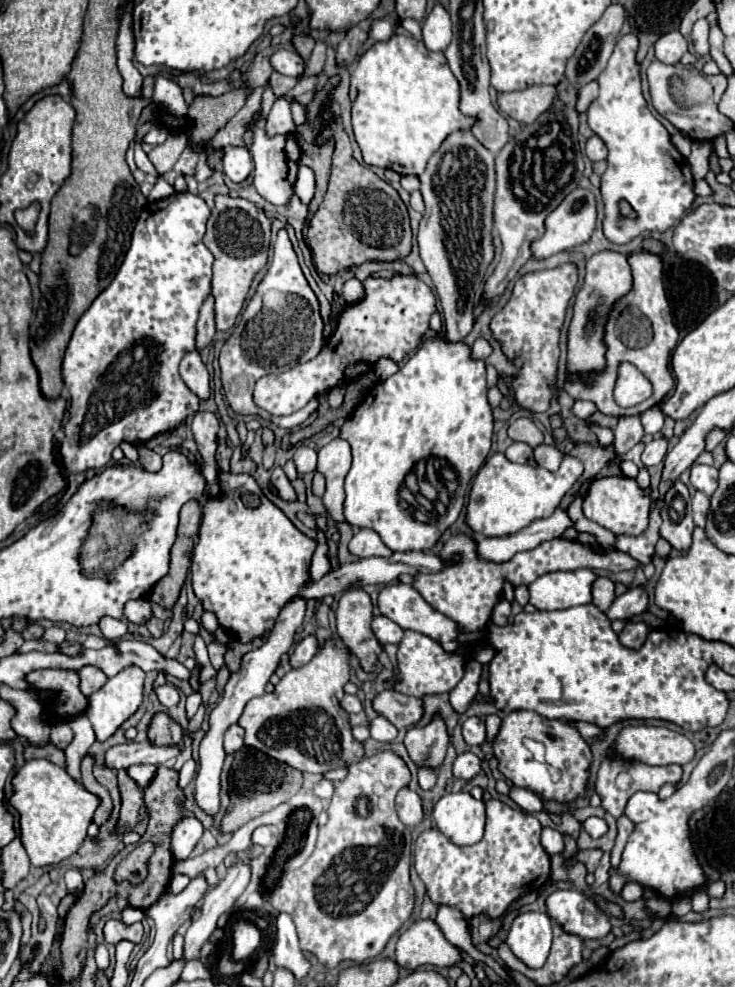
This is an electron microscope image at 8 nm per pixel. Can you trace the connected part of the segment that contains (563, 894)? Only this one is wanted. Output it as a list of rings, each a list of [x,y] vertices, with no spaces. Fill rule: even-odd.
[[[556,889],[546,897],[548,915],[572,935],[580,939],[604,939],[612,925],[608,917],[586,895],[568,889]]]

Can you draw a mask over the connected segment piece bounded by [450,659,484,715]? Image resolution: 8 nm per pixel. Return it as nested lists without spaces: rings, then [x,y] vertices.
[[[472,659],[466,665],[466,673],[464,673],[462,681],[450,691],[450,705],[452,705],[452,709],[458,715],[466,713],[466,709],[474,701],[474,697],[478,693],[478,681],[480,681],[480,675],[482,675],[482,667],[484,667],[482,663],[478,663],[476,659]]]

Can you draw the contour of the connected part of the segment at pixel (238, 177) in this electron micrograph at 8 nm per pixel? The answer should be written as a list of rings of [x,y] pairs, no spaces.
[[[226,147],[222,165],[224,165],[226,177],[230,177],[234,183],[246,181],[254,169],[248,149],[242,149],[242,147]]]

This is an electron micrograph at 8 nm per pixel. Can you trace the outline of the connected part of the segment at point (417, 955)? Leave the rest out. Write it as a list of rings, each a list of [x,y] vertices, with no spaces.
[[[422,919],[398,937],[394,955],[396,965],[408,971],[416,971],[420,965],[452,967],[460,959],[460,951],[446,941],[440,927],[434,921]]]

